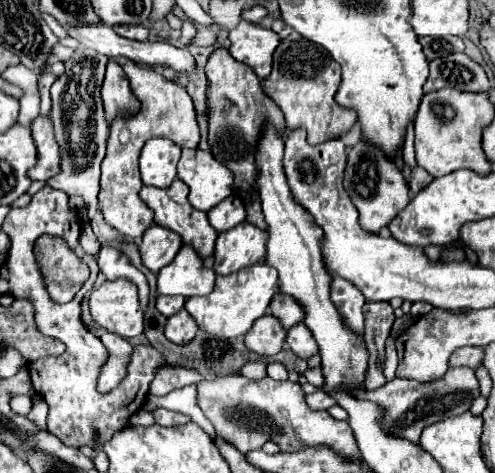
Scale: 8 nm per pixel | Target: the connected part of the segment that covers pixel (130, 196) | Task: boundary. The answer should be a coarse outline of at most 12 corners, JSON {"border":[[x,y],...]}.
{"border":[[138,66],[124,68],[140,108],[110,124],[98,208],[126,236],[152,212],[140,200],[138,156],[164,136],[196,148],[188,92]]}

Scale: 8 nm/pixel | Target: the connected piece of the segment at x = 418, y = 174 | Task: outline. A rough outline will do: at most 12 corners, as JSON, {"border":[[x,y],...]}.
{"border":[[422,168],[412,170],[410,190],[416,194],[432,182]]}

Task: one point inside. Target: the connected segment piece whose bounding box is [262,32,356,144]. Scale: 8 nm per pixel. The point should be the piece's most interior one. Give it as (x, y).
(304, 79)

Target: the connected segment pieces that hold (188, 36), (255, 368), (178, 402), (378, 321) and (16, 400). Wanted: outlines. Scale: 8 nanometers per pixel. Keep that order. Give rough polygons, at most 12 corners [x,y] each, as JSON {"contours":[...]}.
{"contours":[[[178,6],[172,14],[182,20],[182,44],[190,44],[196,28]],[[248,362],[242,368],[246,378],[264,378],[266,362]],[[194,384],[172,390],[162,398],[150,394],[142,408],[182,412],[212,440],[212,423],[196,404]],[[366,302],[366,390],[386,384],[384,342],[394,324],[388,302]],[[12,396],[10,406],[16,414],[30,412],[28,396]]]}

